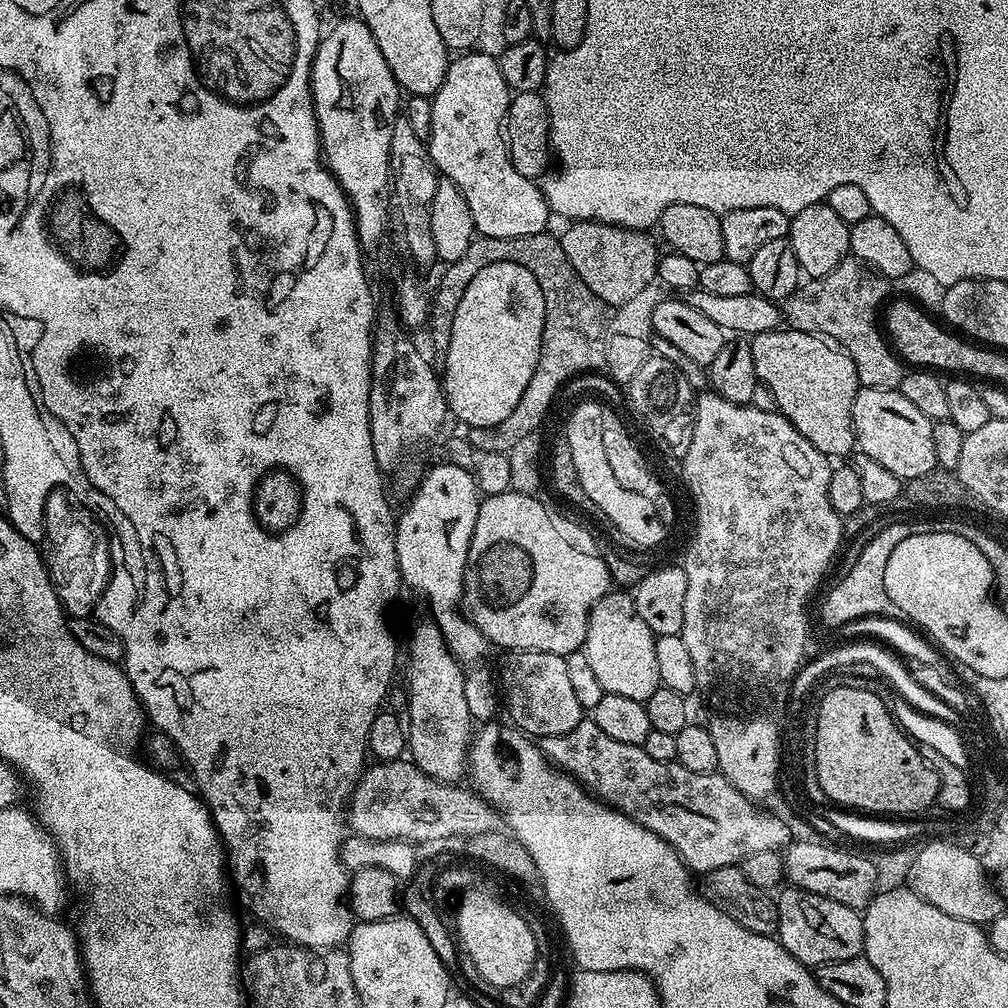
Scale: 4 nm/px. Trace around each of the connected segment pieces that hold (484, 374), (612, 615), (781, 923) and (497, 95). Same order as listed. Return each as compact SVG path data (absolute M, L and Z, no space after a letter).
M494 262L474 274L470 286L466 286L458 302L458 310L452 313L454 326L446 341L448 353L444 356L444 372L442 368L448 411L468 428L494 426L502 422L502 418L507 418L514 411L514 406L518 406L518 398L522 398L538 366L540 347L544 341L542 330L546 322L546 302L542 298L538 278L534 278L526 266L518 266L514 262Z
M610 590L592 607L582 651L605 692L646 701L661 688L658 662L654 655L655 645L656 635L650 626L646 626L646 622L642 622L627 591Z
M791 886L785 887L780 894L776 900L778 930L775 935L795 960L809 966L819 966L849 960L863 953L864 918L857 909L822 898L822 894L810 894Z
M469 50L457 55L449 63L446 78L436 91L432 101L432 125L427 138L427 148L437 173L443 179L454 182L470 206L477 233L490 238L526 238L538 234L549 227L550 209L544 197L541 185L536 180L527 180L518 170L514 170L512 159L508 157L506 143L506 121L508 103L513 93L502 78L497 57L481 50Z

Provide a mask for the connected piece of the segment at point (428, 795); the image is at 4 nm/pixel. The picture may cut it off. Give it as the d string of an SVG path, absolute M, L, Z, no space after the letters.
M407 759L386 760L365 767L348 802L346 824L364 840L406 840L421 846L451 835L497 831L502 820L495 808L475 791L430 778Z

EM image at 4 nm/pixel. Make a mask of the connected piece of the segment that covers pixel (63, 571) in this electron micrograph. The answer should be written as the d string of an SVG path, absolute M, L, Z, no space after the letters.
M56 488L46 498L42 544L46 549L48 577L52 583L53 590L56 591L57 598L60 599L61 606L64 607L65 613L72 620L82 620L91 617L95 613L100 595L106 590L108 579L112 576L114 563L112 548L108 545L108 536L110 540L109 529L97 519L92 509L77 502L65 489Z

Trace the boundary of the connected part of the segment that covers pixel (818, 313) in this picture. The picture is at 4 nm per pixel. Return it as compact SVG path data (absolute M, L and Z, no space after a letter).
M845 258L841 264L834 266L834 270L830 270L830 274L805 279L799 288L794 289L782 301L782 316L789 329L808 332L811 336L823 336L825 340L843 348L854 362L856 377L860 379L860 388L899 389L906 368L890 347L880 321L882 309L889 299L888 287L890 287L889 281L873 268L855 258Z

